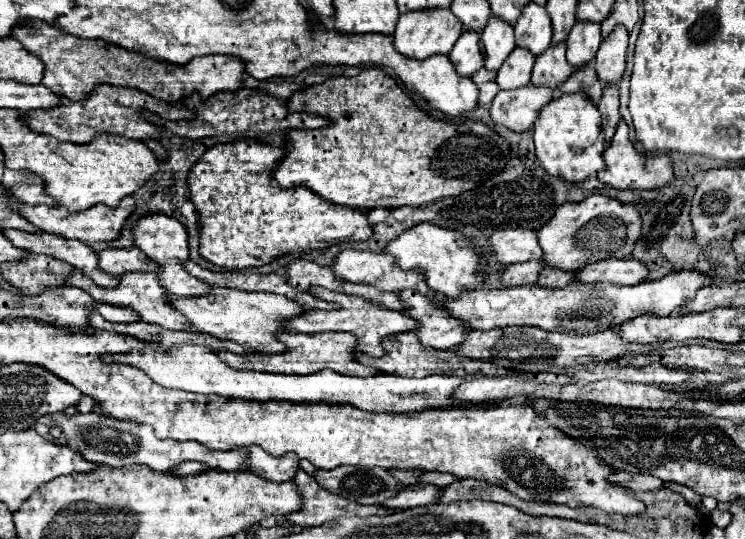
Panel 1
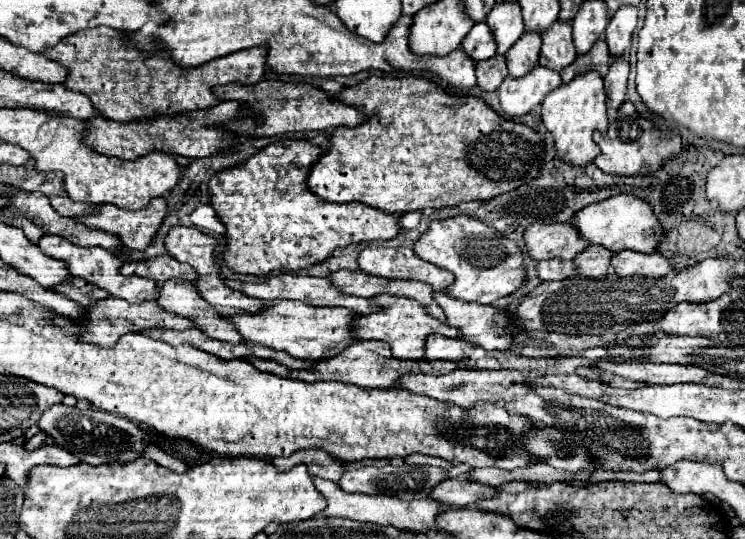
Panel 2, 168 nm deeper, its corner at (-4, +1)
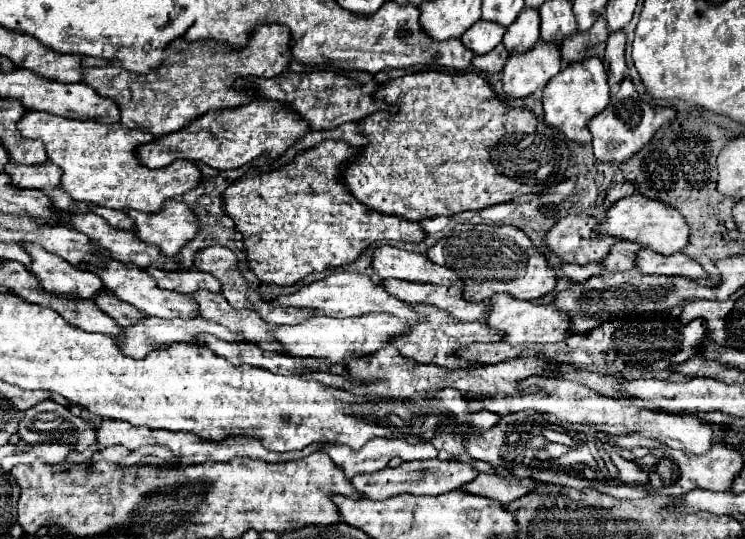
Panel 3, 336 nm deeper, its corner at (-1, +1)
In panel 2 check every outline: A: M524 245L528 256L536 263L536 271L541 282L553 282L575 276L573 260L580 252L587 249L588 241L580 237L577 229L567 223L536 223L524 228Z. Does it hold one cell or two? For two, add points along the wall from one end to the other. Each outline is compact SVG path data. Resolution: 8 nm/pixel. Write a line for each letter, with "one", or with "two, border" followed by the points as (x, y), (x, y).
A: two, border (572, 260), (553, 257), (538, 261)

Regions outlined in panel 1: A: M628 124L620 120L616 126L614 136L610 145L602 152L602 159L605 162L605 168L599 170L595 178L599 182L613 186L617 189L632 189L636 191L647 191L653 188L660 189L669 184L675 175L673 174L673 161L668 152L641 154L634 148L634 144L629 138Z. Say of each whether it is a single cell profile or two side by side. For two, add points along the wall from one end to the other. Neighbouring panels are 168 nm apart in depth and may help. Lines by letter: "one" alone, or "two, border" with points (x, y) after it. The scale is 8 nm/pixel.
A: one

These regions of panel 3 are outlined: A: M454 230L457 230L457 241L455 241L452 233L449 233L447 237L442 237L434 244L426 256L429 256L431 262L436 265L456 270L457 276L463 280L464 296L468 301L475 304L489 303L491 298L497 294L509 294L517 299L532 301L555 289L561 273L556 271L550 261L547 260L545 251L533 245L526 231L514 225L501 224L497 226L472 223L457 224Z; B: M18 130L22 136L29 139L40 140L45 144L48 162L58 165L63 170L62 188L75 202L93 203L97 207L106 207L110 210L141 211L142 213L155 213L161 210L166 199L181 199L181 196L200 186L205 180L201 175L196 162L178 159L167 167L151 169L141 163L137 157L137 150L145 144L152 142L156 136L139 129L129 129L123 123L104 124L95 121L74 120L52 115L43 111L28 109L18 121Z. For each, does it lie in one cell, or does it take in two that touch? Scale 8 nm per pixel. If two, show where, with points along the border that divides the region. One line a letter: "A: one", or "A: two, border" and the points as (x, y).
A: one
B: one

